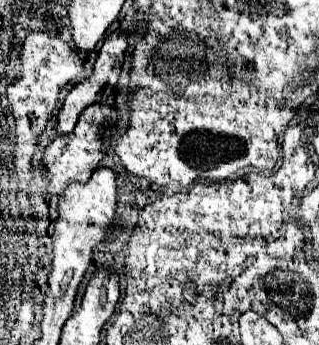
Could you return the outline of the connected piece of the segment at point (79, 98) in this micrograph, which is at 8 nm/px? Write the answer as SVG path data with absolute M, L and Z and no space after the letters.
M113 31L113 33L107 35L103 47L101 47L99 53L97 53L97 61L95 61L93 75L91 75L89 79L81 81L79 85L75 85L75 87L69 91L69 95L67 95L67 99L65 99L63 107L61 107L61 111L59 111L59 115L57 115L57 131L59 131L59 133L69 133L69 131L73 131L73 127L75 127L75 123L77 123L77 117L79 117L79 113L81 113L85 107L89 107L89 105L93 105L93 103L105 103L105 101L109 99L109 95L115 91L115 85L117 85L119 75L121 75L121 65L123 65L123 59L125 59L125 51L127 51L127 47L129 47L129 37L131 37L131 35L129 35L127 31Z

